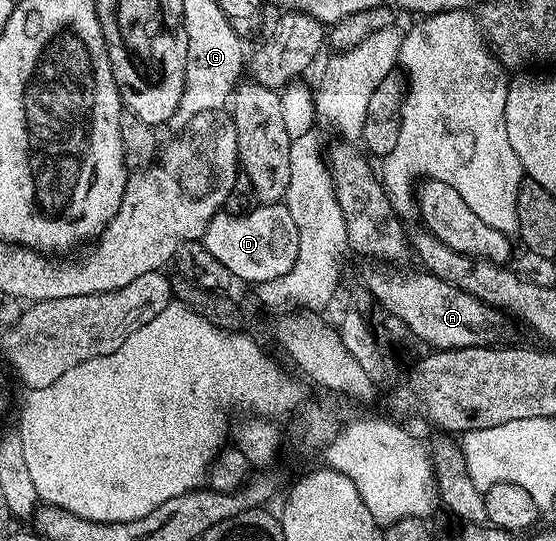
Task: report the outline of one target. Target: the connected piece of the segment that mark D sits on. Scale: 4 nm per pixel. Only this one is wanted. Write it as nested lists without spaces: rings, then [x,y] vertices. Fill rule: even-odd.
[[[285,203],[259,204],[248,215],[239,217],[233,217],[225,211],[217,213],[208,223],[200,240],[208,247],[208,251],[212,251],[212,255],[216,255],[216,259],[220,259],[220,263],[224,263],[224,267],[228,267],[228,271],[239,282],[265,283],[280,279],[293,269],[300,246],[296,219],[292,219]]]

